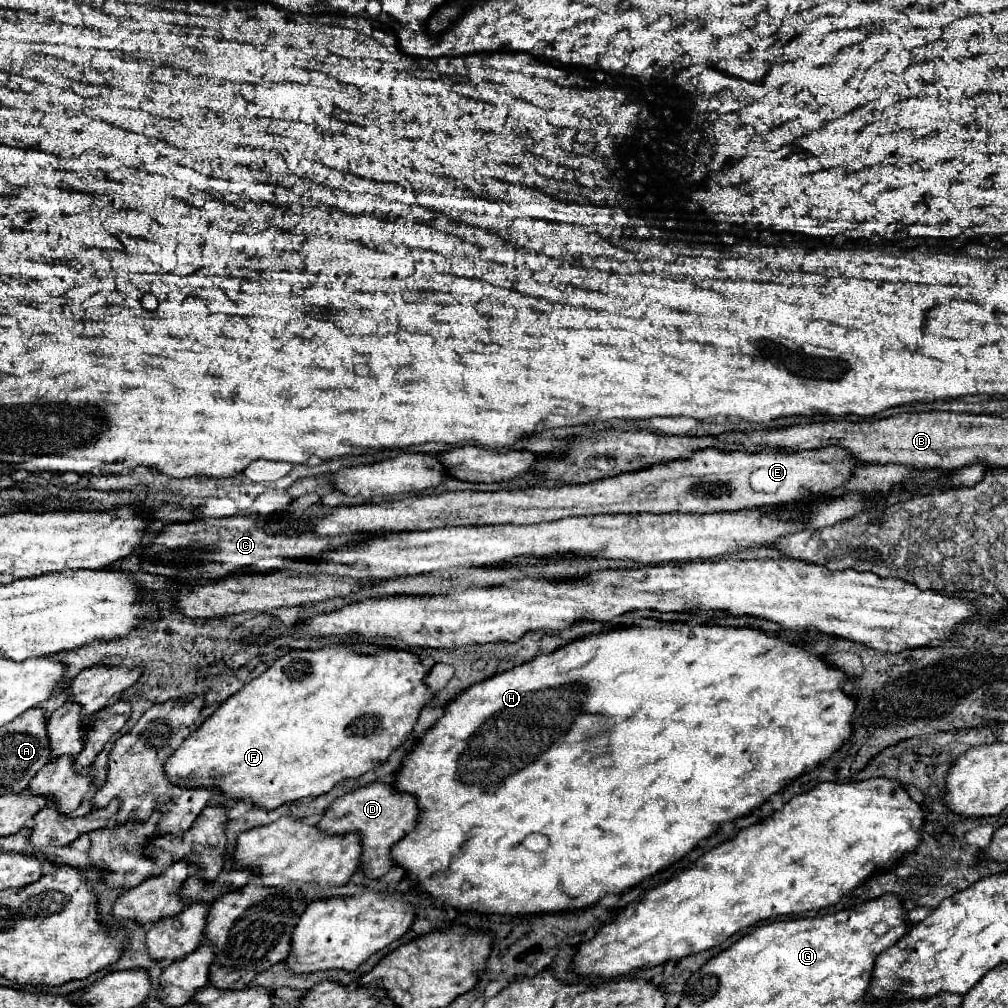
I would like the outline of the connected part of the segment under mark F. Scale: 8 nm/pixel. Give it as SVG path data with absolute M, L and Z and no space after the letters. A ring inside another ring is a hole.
M332 644L322 650L292 650L278 658L266 672L262 672L258 678L254 678L250 684L244 684L236 694L232 694L222 706L216 708L216 712L204 720L204 724L190 734L188 740L184 740L174 754L168 758L164 764L164 774L174 786L180 788L216 788L220 790L226 798L236 798L236 800L252 800L254 806L264 808L264 810L274 810L282 804L296 802L300 798L316 798L332 790L336 784L340 784L344 778L358 778L364 772L380 766L388 758L392 750L396 750L406 736L412 732L412 726L418 720L418 714L426 702L434 698L434 694L424 686L424 678L428 674L428 668L420 664L418 654L408 652L408 650L390 650L390 648L380 648L376 656L360 656L352 652L352 646L348 644Z

